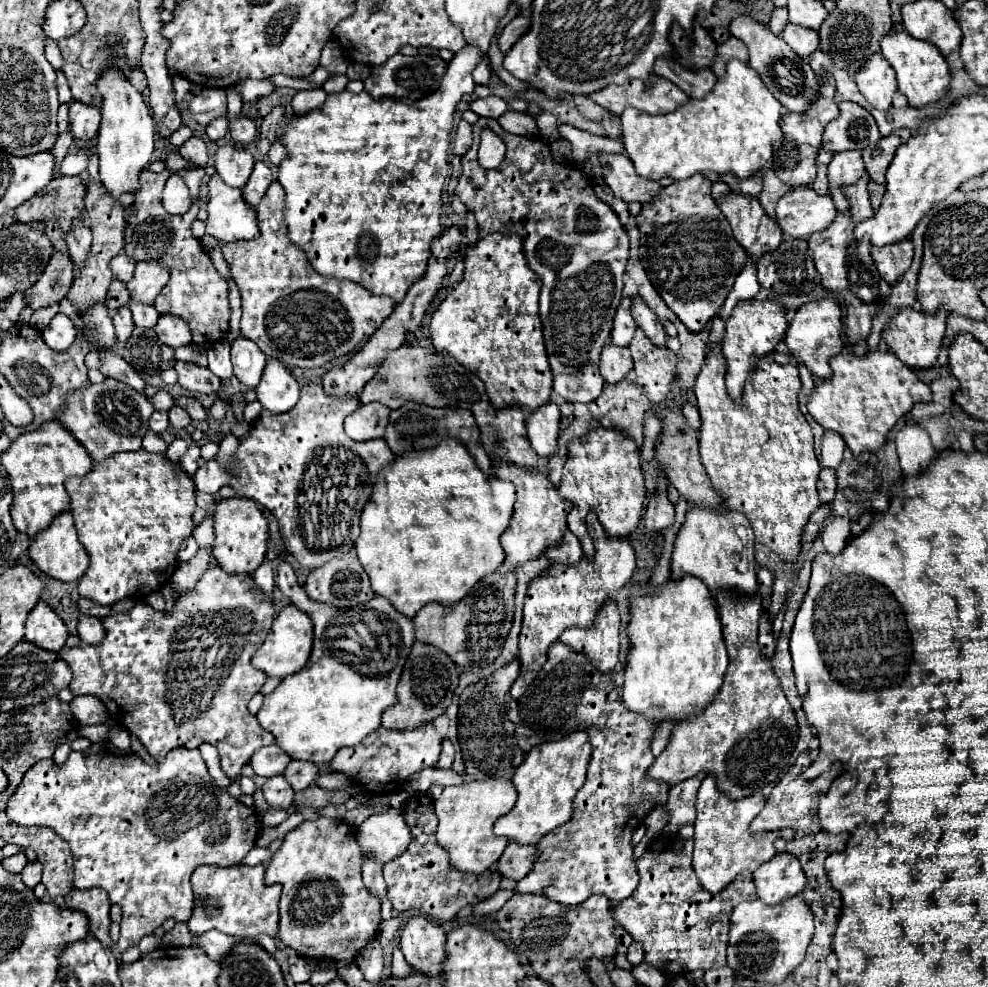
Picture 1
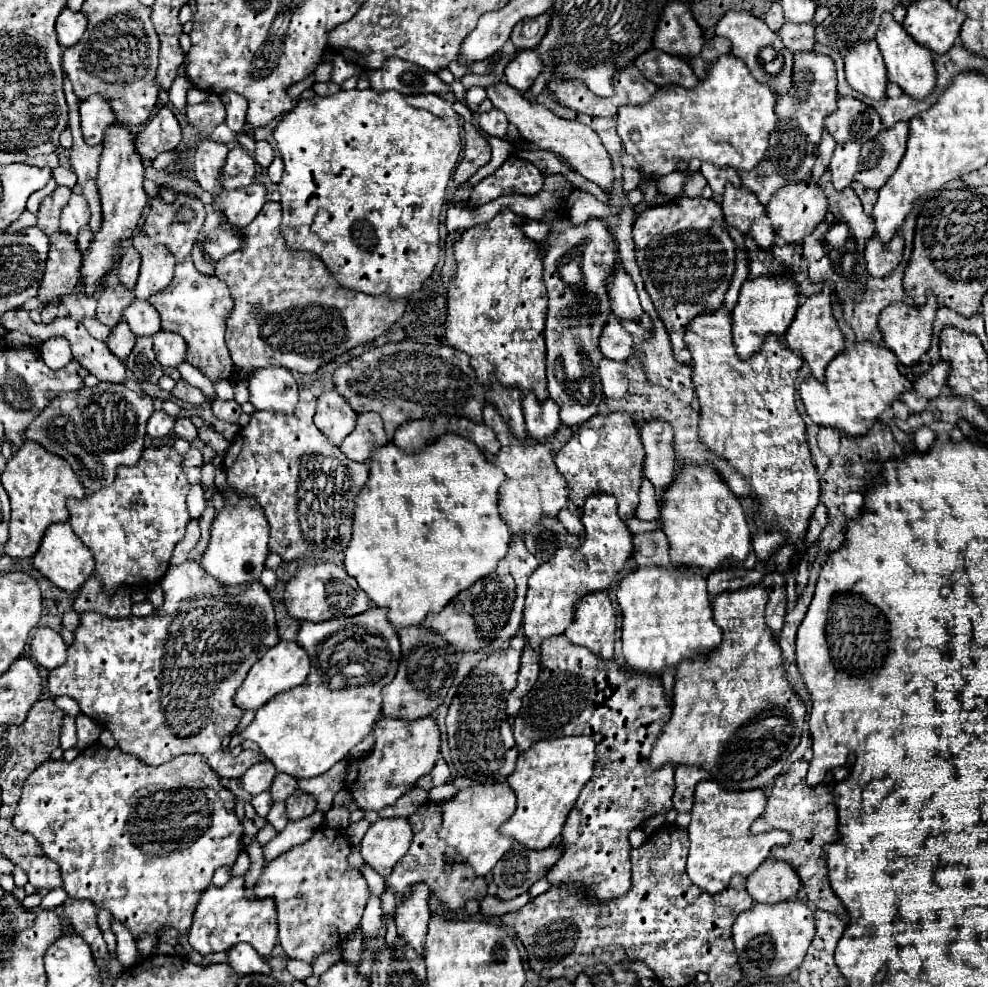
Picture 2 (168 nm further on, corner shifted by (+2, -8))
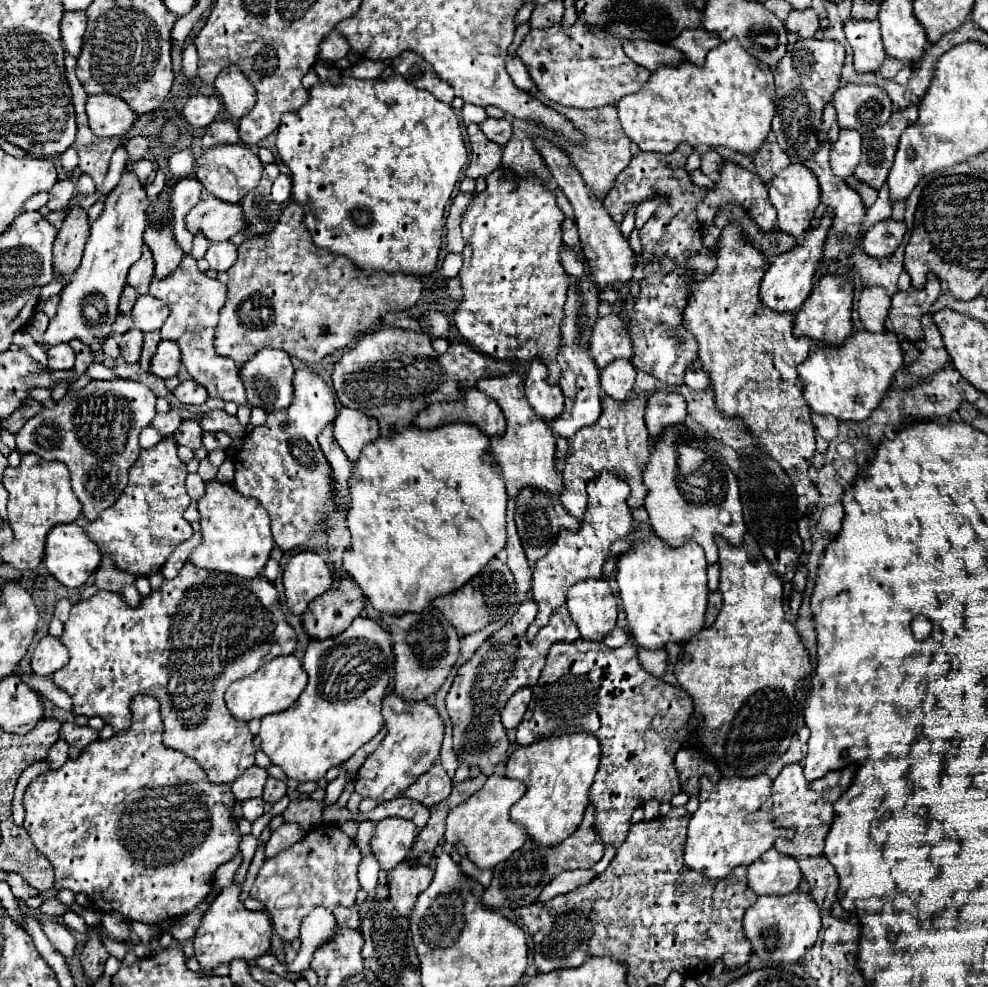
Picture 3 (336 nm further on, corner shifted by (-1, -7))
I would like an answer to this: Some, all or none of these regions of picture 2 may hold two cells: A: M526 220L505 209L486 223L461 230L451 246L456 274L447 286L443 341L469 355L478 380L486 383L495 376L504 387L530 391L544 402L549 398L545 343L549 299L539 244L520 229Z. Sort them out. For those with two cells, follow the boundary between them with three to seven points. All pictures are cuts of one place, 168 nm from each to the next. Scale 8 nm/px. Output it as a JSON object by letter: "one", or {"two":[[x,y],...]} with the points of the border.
{"A":"one"}

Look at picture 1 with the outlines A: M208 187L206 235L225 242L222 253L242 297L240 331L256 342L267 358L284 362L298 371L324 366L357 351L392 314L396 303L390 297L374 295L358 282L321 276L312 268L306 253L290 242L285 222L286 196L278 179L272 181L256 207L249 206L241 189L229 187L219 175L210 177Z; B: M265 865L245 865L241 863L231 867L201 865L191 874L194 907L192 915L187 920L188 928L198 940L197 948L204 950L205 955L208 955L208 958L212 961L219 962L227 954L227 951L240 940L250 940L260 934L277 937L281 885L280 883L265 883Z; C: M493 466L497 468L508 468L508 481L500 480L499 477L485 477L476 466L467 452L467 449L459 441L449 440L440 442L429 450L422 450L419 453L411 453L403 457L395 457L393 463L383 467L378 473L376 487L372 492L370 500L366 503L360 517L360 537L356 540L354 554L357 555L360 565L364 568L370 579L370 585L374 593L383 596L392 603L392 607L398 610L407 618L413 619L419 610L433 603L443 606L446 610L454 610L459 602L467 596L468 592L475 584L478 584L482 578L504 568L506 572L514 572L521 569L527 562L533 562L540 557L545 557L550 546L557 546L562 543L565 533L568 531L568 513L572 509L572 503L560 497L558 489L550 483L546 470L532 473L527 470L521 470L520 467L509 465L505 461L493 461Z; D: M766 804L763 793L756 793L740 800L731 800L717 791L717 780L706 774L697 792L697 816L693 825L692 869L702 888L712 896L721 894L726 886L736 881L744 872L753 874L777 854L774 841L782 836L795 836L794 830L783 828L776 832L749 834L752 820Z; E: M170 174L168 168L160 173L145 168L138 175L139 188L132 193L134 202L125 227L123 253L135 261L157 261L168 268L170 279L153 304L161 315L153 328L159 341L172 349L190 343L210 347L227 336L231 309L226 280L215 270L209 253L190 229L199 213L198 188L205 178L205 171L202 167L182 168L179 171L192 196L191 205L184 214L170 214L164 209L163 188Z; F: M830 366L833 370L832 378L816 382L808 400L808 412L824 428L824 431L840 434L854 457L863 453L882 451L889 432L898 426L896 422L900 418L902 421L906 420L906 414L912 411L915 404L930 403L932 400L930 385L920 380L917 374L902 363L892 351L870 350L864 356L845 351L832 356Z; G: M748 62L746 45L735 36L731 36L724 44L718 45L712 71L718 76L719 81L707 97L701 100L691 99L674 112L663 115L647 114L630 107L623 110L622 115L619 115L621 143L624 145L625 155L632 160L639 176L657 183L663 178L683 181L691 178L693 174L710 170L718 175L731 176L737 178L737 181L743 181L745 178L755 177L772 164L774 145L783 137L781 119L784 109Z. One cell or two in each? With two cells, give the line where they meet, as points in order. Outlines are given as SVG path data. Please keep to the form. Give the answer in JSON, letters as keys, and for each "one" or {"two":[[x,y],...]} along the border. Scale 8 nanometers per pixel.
{"A":{"two":[[255,207],[259,234],[249,239],[236,239],[225,243]]},"B":{"two":[[194,935],[210,929],[216,929],[240,939]]},"C":{"two":[[508,481],[514,487],[515,501],[511,520],[500,537],[504,552],[502,567]]},"D":"one","E":{"two":[[161,315],[163,313],[173,313],[182,318],[190,330],[193,342]]},"F":"one","G":{"two":[[747,63],[732,58],[726,65],[725,73],[719,79]]}}

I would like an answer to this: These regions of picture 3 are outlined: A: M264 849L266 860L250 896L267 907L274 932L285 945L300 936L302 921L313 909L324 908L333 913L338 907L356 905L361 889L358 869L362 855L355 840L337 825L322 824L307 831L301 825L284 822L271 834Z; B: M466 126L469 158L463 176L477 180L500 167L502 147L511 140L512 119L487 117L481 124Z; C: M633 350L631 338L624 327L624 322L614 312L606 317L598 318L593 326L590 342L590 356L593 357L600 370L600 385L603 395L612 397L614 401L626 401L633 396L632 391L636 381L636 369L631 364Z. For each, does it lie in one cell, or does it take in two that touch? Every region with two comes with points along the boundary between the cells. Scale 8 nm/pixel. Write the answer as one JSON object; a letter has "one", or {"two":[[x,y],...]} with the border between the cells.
{"A":{"two":[[307,831],[295,843],[275,856],[266,858]]},"B":{"two":[[479,124],[480,130],[501,148]]},"C":{"two":[[629,360],[617,358],[600,370]]}}

